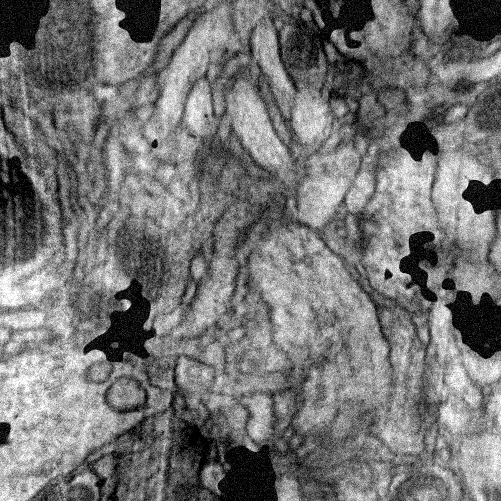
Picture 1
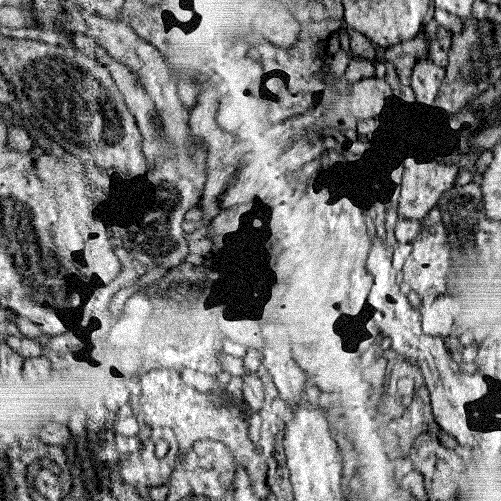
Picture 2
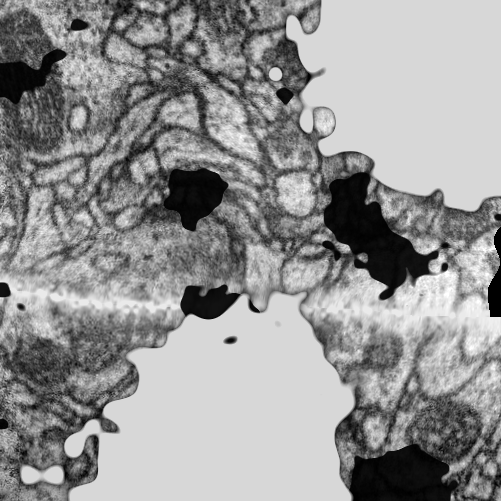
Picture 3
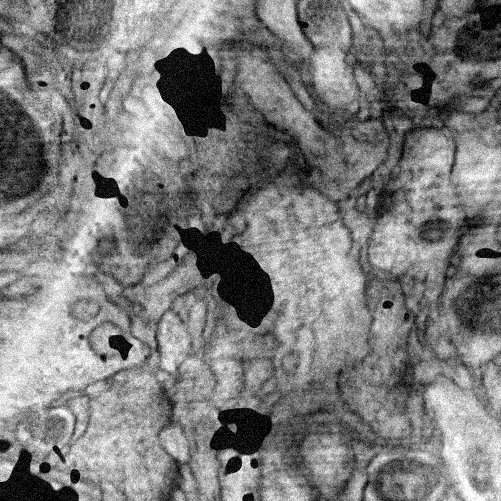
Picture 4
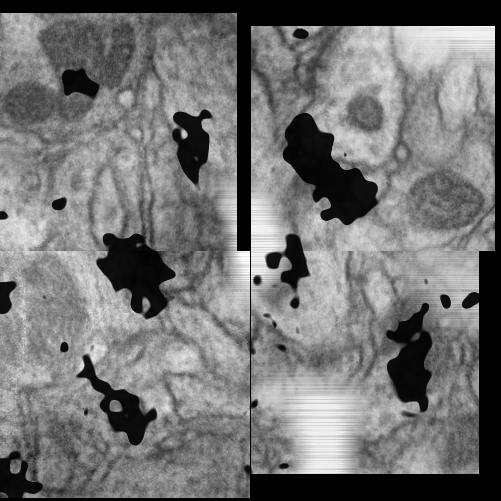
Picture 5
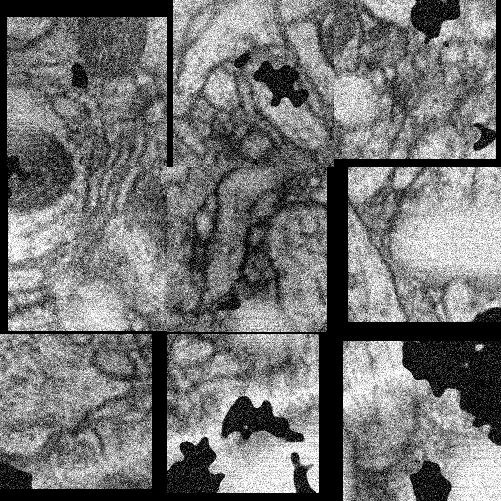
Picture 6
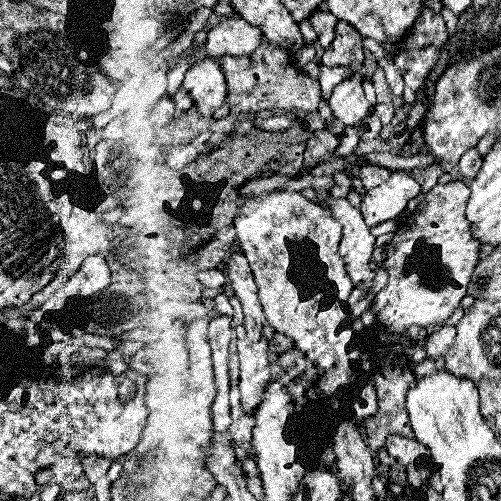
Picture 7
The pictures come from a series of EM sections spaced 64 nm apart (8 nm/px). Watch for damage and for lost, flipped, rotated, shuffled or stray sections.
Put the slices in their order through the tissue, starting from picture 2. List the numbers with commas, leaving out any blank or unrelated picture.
2, 7, 5, 3, 4, 1, 6

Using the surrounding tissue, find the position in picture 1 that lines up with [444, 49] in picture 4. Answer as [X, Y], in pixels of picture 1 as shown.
[426, 57]

